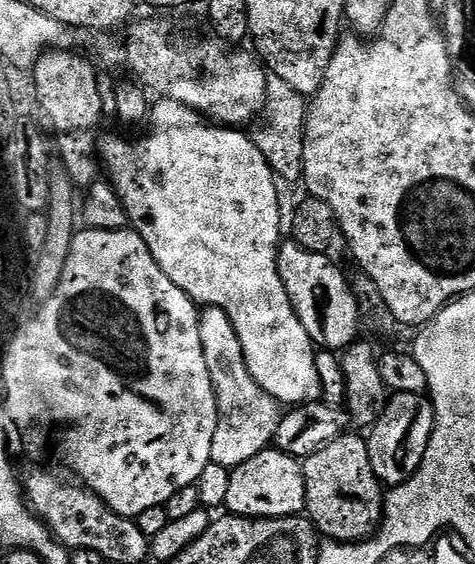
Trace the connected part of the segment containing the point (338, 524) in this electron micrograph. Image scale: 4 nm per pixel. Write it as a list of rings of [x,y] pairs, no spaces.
[[[339,436],[335,441],[322,446],[308,457],[303,458],[304,471],[304,508],[309,522],[316,524],[316,529],[332,543],[360,543],[368,532],[373,532],[372,524],[382,509],[382,486],[372,473],[372,464],[368,462],[368,446],[365,438]]]

